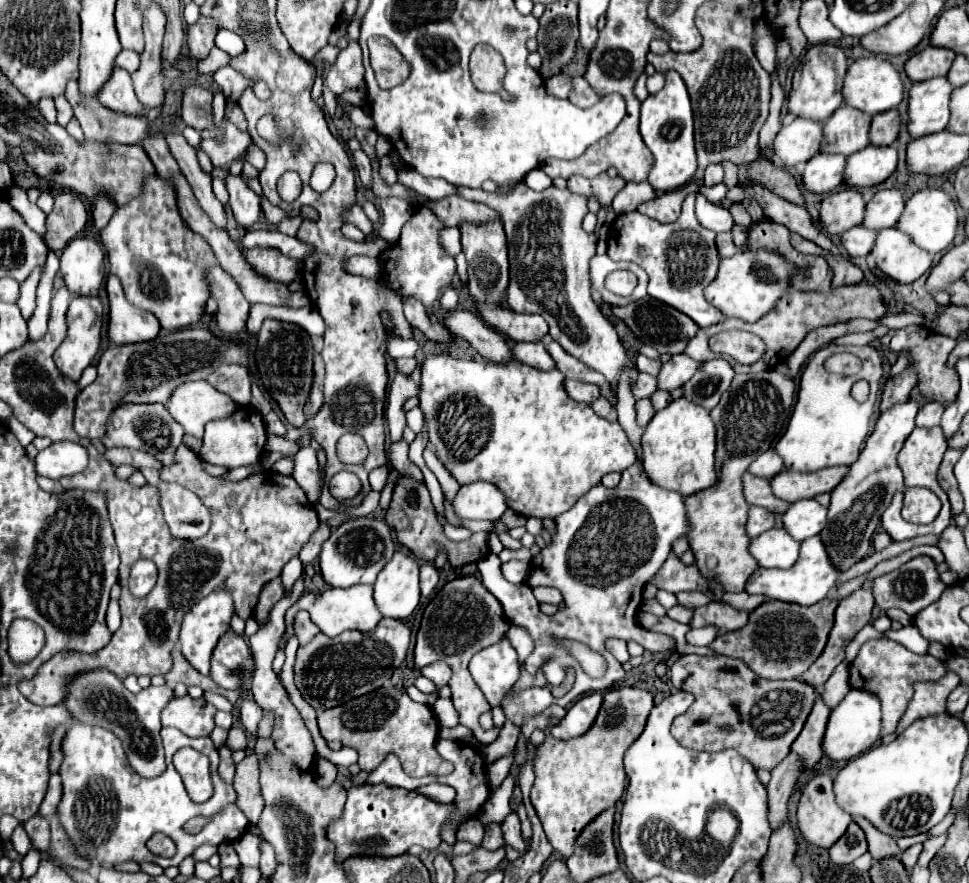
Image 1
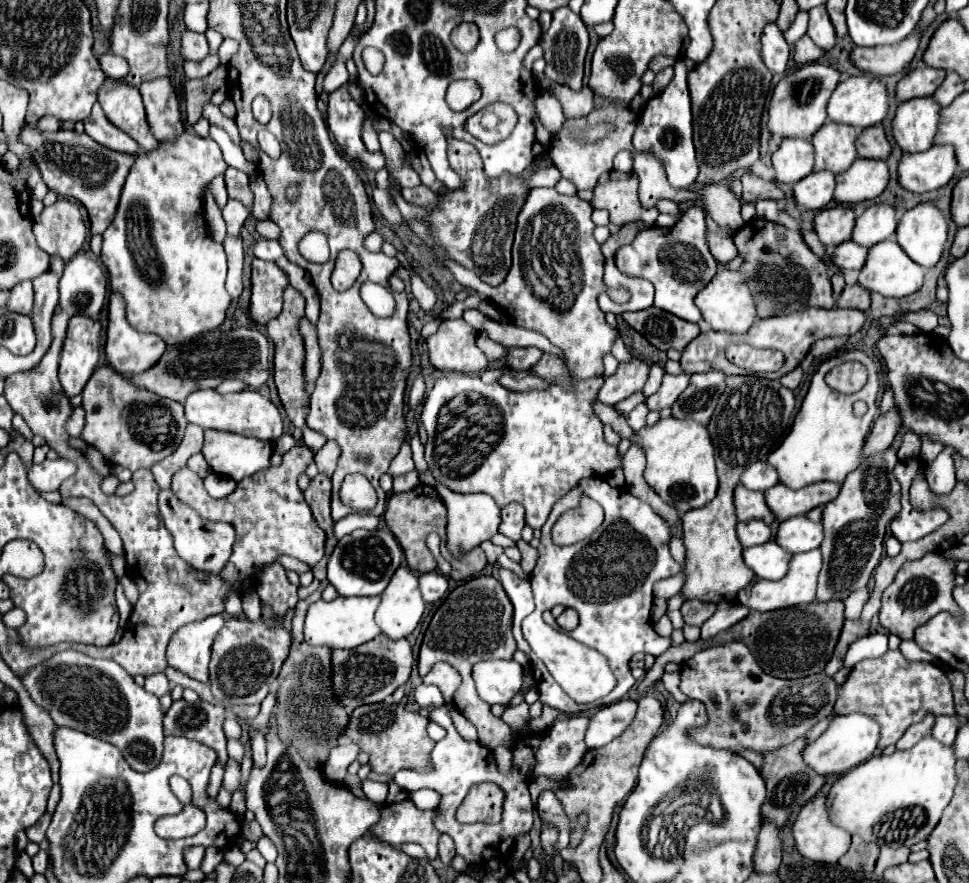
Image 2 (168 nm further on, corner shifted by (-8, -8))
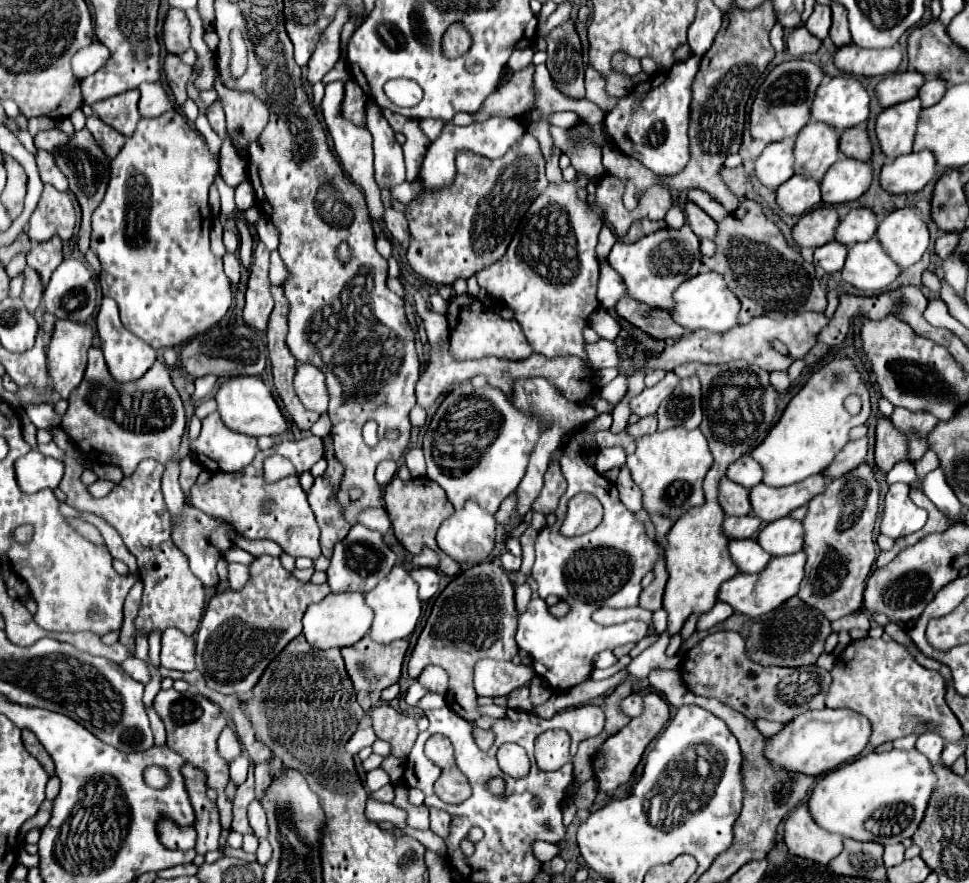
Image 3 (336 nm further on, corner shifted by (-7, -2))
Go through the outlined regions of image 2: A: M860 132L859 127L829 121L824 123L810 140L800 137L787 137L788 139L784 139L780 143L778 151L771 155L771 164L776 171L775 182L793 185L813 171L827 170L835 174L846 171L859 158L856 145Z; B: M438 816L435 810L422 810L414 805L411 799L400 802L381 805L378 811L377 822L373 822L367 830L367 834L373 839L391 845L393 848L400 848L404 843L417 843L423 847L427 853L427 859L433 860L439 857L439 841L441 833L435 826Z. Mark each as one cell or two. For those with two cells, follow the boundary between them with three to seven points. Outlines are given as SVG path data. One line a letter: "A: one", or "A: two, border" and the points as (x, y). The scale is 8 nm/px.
A: two, border (810, 140), (814, 152), (813, 170)
B: one

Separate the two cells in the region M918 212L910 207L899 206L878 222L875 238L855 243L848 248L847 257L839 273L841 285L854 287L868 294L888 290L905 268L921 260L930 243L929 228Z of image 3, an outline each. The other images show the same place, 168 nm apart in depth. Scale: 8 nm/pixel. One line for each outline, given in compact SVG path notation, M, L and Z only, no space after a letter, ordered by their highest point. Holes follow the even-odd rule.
M899 206L878 222L875 238L903 270L920 261L930 247L927 227L915 209Z
M873 238L848 248L843 269L838 276L841 285L850 285L859 291L873 294L888 290L901 271L899 264Z

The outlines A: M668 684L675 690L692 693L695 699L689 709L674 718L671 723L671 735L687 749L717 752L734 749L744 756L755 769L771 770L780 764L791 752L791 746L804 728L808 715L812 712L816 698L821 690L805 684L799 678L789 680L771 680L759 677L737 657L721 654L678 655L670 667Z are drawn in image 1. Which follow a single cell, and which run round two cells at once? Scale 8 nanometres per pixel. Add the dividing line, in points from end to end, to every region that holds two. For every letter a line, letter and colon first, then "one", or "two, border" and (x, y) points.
A: one

